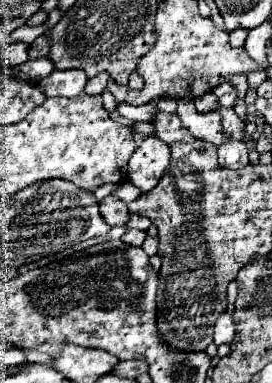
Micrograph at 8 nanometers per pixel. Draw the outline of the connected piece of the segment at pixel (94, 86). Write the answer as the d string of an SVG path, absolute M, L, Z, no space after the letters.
M98 74L98 78L90 78L86 88L84 88L84 94L88 96L96 96L96 94L102 94L104 88L106 88L106 82L108 82L108 74Z

